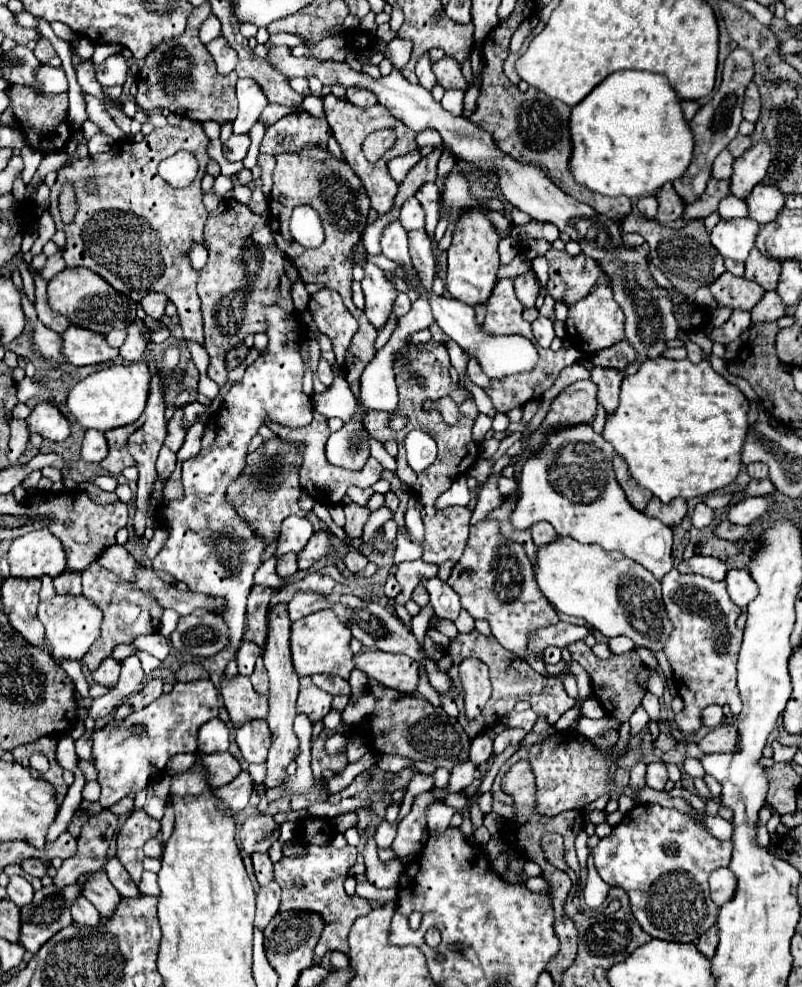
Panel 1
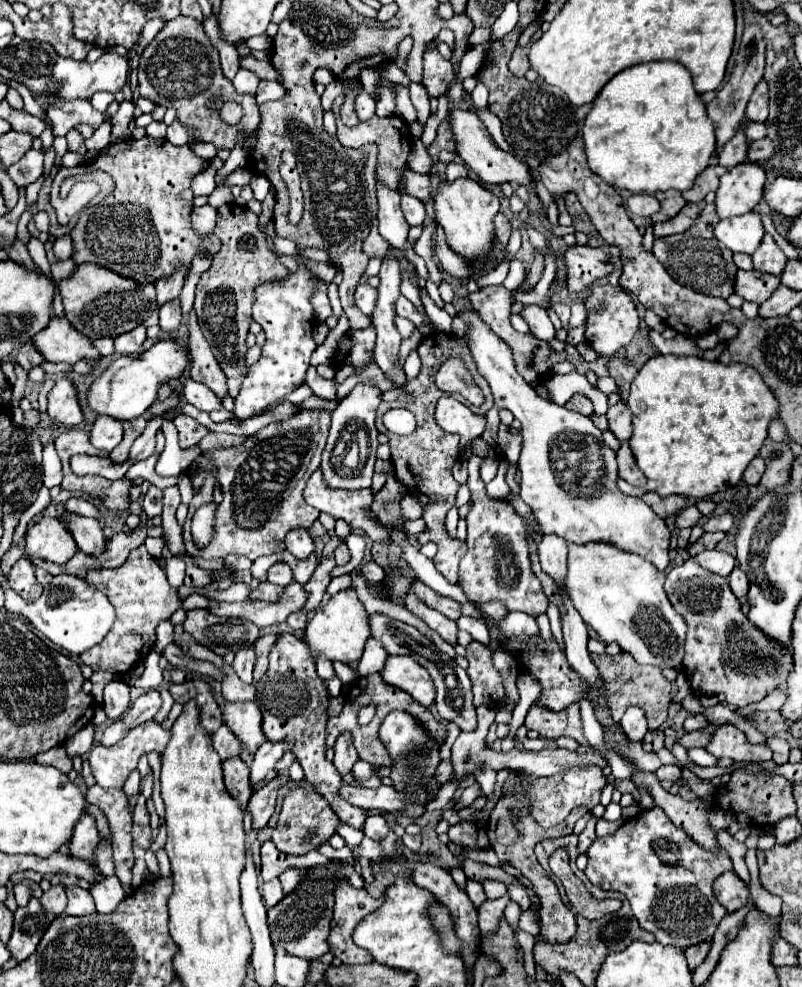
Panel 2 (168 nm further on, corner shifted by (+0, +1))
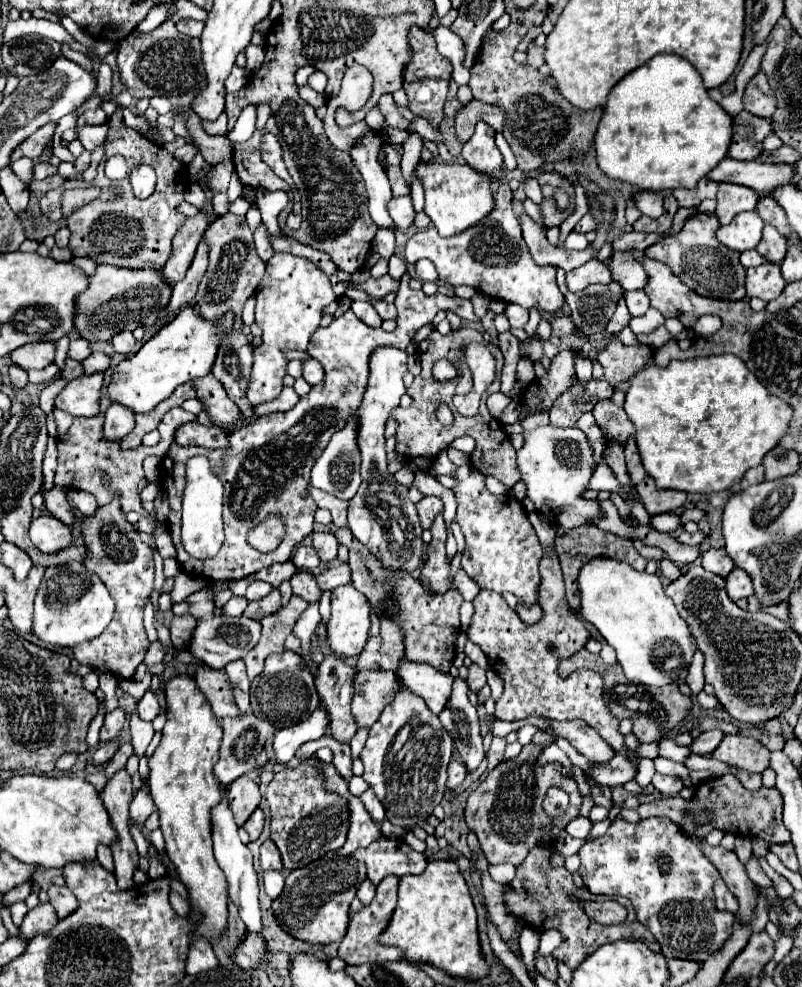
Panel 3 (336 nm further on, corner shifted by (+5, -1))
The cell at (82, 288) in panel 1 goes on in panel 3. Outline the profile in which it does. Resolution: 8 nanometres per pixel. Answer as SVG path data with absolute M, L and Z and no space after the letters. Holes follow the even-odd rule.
M98 266L92 274L88 288L76 296L74 328L88 342L108 342L112 336L134 330L142 322L158 316L172 294L172 288L162 280L158 270L128 270L118 266Z

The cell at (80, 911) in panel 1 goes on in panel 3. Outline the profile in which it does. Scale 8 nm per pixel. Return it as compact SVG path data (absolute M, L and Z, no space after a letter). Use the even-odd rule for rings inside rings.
M52 884L52 886L48 888L48 896L50 896L52 906L56 908L58 918L66 918L66 916L70 916L72 910L78 908L76 896L74 896L66 886L56 886L56 884Z

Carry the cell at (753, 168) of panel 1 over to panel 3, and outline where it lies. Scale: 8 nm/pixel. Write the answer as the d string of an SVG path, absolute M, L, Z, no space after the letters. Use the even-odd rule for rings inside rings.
M720 184L718 188L718 206L716 216L720 224L728 224L738 212L754 210L758 204L760 194L748 186L736 186L736 184Z

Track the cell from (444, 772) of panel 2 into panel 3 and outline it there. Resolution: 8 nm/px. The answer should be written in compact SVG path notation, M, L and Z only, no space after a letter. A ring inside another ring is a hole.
M456 760L450 761L450 764L448 764L448 780L446 780L446 786L448 786L450 790L454 790L456 786L460 786L460 784L464 782L464 778L466 778L466 768L464 768L464 764L460 764L460 762L456 762Z

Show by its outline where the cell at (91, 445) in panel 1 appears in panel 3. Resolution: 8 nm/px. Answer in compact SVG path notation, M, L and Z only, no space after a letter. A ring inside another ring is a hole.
M112 404L104 418L104 438L108 440L120 440L134 428L134 414L120 404Z

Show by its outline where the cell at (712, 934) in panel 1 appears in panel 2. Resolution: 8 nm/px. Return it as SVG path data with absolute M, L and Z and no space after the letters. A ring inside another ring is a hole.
M701 942L697 946L689 946L685 950L685 958L687 958L687 964L689 964L689 970L695 970L707 956L709 952L709 942Z

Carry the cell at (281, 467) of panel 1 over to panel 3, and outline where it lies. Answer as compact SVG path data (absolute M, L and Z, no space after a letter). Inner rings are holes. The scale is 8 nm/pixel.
M410 274L402 276L400 290L396 294L396 308L398 308L398 326L393 332L385 332L381 327L371 328L364 324L360 318L356 318L354 312L346 310L340 318L336 318L328 328L318 328L310 340L308 354L316 358L324 366L324 380L318 386L312 386L312 390L300 398L300 402L288 410L288 412L274 412L268 416L260 416L254 424L240 430L240 450L208 450L208 448L178 448L172 444L170 452L162 460L162 476L172 480L162 480L162 488L170 500L170 514L168 514L168 526L172 532L172 540L178 552L178 562L184 572L204 576L210 582L216 580L240 580L246 578L270 564L286 562L292 558L294 548L314 530L314 512L316 504L306 492L306 486L310 482L310 470L324 452L330 436L340 430L346 424L346 418L350 412L354 412L360 402L362 394L368 386L368 356L378 346L394 346L404 350L408 346L408 340L426 324L430 324L438 310L452 310L460 318L478 322L490 336L492 344L500 346L498 332L494 328L494 312L488 310L484 318L478 318L472 310L470 300L462 300L458 296L426 296L424 292L414 292L408 286ZM202 454L210 460L212 472L222 480L224 484L224 532L226 540L218 552L216 558L208 560L196 560L188 556L188 552L182 548L180 536L176 536L176 522L180 522L180 496L184 494L184 480L186 480L186 462ZM268 516L280 516L286 526L286 534L280 542L280 546L268 554L262 554L260 550L252 548L248 544L248 532L260 524L260 520L266 520Z

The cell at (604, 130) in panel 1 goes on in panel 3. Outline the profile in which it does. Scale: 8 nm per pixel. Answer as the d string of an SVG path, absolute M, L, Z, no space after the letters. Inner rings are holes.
M658 54L648 64L632 70L608 94L600 124L596 128L594 146L600 170L620 182L628 182L638 190L668 192L674 188L696 188L696 184L726 156L732 136L732 116L728 116L702 86L700 74L688 60L676 54Z

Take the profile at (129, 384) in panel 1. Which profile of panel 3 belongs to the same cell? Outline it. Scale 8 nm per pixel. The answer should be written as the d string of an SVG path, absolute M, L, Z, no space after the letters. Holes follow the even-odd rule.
M184 308L176 318L166 324L156 336L152 336L132 358L122 360L112 374L108 384L108 398L124 408L130 408L134 414L150 412L156 404L166 400L180 384L186 384L194 378L206 376L216 358L218 340L224 332L232 328L232 314L224 314L220 324L210 324L202 320L192 308Z

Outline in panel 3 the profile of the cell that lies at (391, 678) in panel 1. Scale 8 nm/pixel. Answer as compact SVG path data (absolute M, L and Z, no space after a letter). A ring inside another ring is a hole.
M404 658L398 664L396 678L412 694L420 696L434 714L438 714L444 708L444 704L450 696L452 676L446 676L444 672L436 672L436 668L432 668L428 664L412 664Z

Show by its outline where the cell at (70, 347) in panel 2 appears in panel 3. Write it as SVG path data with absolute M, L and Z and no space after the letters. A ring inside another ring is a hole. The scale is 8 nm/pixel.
M40 342L40 344L24 344L16 348L12 354L12 362L24 370L40 370L54 362L56 342Z

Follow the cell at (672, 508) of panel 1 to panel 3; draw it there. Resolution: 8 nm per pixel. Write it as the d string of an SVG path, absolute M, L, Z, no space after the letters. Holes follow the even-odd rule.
M646 476L640 484L636 484L636 492L642 498L650 516L664 514L664 512L674 512L676 508L680 508L686 502L686 492L658 490L650 476Z

